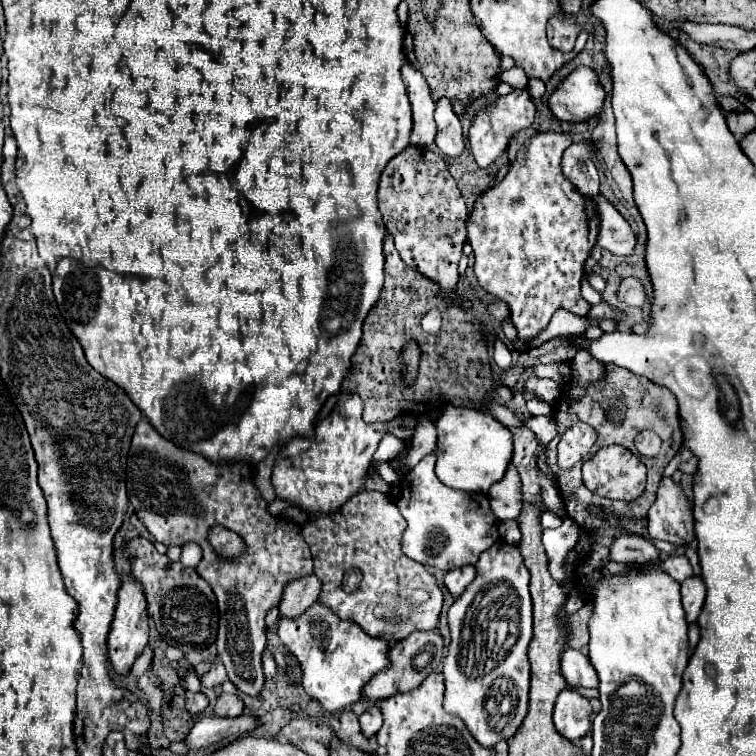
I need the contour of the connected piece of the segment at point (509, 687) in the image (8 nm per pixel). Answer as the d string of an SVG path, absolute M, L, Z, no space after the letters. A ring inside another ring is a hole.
M497 541L475 565L477 575L449 609L451 643L443 661L447 691L443 707L461 717L471 735L485 747L509 739L523 723L529 705L527 645L533 637L529 571L517 545Z

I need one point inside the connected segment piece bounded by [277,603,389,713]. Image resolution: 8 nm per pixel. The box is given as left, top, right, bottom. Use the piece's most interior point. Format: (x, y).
(336, 658)

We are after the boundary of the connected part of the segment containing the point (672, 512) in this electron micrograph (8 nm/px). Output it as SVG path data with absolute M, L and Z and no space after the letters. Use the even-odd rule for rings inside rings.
M663 477L657 499L647 513L647 531L653 539L663 539L675 547L689 545L693 535L693 515L687 497L671 477Z

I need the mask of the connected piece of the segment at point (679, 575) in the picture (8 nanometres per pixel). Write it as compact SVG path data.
M675 553L675 555L667 557L667 559L661 563L661 567L663 567L663 571L669 573L677 583L681 583L681 581L685 581L687 577L693 575L693 569L691 569L691 565L689 565L689 561L687 561L687 557L685 557L683 553Z

